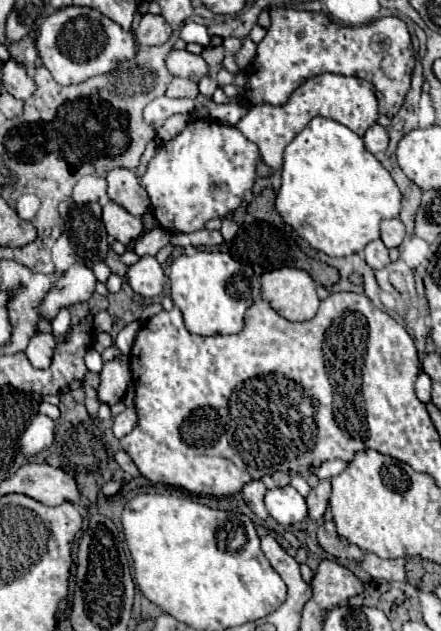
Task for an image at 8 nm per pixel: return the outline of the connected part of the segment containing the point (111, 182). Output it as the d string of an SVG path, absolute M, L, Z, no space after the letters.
M114 168L108 172L108 196L118 206L134 216L142 216L150 208L150 198L140 186L136 174L128 168Z

